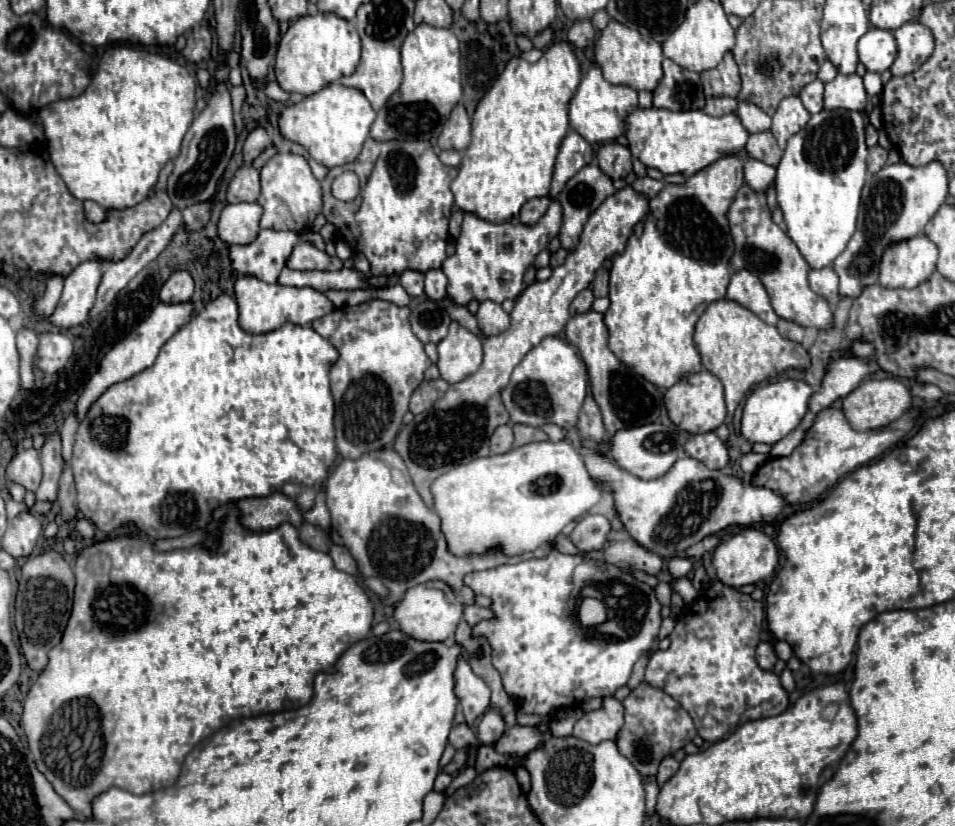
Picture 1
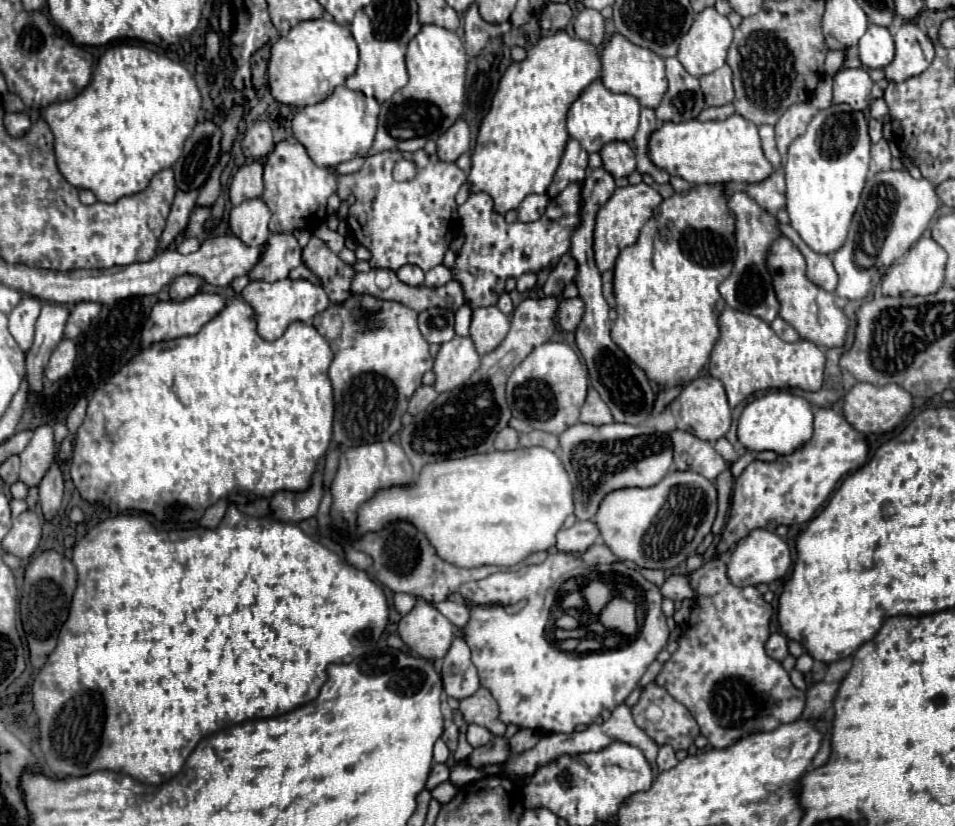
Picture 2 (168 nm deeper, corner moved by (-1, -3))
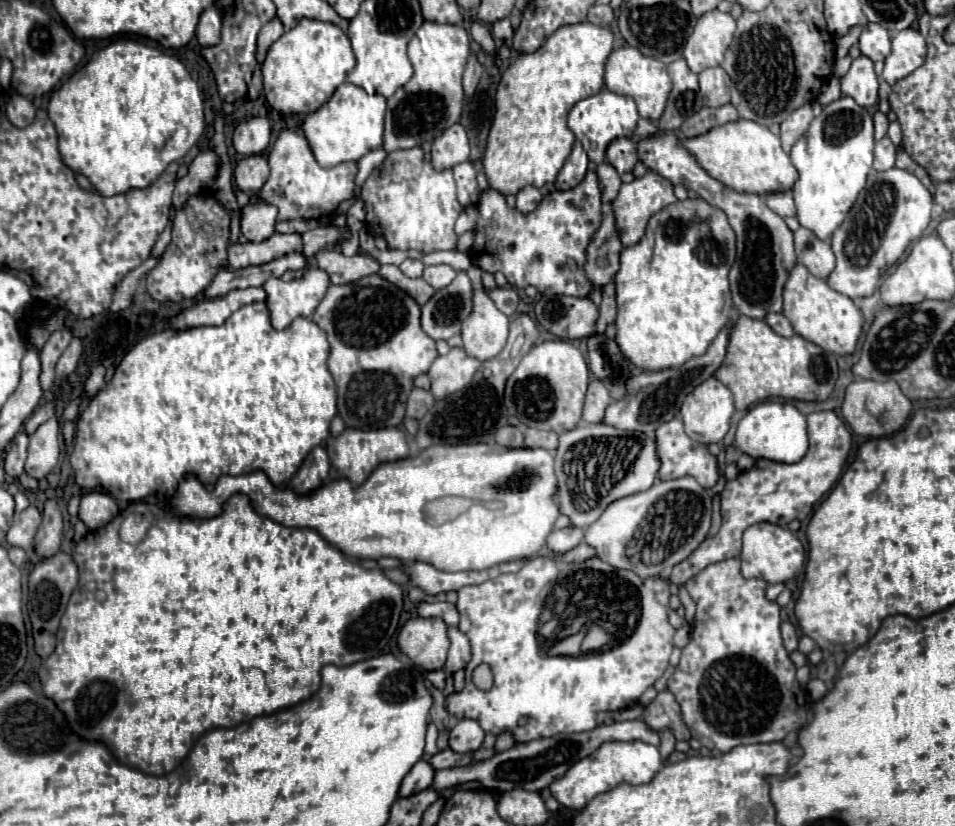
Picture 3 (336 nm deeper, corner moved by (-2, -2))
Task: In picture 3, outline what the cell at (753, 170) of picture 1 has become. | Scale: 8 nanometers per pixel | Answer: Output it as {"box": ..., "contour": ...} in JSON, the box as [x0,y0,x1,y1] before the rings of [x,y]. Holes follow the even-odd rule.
{"box":[764,190,796,218],"contour":[[[790,190],[780,192],[780,194],[768,194],[764,196],[764,202],[782,218],[786,216],[794,216],[796,214],[796,204],[794,204],[794,196]]]}

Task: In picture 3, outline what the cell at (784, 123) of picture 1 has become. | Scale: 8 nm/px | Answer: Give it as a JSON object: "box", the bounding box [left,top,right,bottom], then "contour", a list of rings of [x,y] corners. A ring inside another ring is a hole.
{"box":[780,104,814,154],"contour":[[[804,104],[804,106],[800,106],[798,110],[794,110],[794,112],[780,124],[780,140],[782,140],[782,148],[784,148],[786,154],[790,152],[790,148],[794,146],[794,142],[804,136],[804,132],[808,130],[812,118],[814,118],[812,104]]]}

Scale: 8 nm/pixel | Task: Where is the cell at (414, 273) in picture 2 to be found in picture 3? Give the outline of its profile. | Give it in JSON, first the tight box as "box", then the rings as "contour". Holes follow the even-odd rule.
{"box":[400,260,424,278],"contour":[[[404,260],[404,262],[400,264],[400,270],[402,270],[404,274],[408,274],[408,278],[418,278],[418,276],[422,276],[424,264],[422,264],[420,260]]]}

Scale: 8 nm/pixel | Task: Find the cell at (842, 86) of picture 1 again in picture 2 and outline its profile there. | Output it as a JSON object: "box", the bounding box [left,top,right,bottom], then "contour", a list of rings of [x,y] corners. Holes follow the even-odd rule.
{"box":[833,69,871,111],"contour":[[[845,69],[833,79],[833,103],[847,103],[855,111],[863,111],[871,103],[871,77],[865,69]]]}

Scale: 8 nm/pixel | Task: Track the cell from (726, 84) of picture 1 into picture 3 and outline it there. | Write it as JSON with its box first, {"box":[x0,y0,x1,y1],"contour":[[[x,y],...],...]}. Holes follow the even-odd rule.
{"box":[698,68,730,106],"contour":[[[708,68],[698,76],[700,76],[700,92],[706,100],[706,106],[724,106],[726,102],[730,102],[728,74],[724,72],[724,68]]]}

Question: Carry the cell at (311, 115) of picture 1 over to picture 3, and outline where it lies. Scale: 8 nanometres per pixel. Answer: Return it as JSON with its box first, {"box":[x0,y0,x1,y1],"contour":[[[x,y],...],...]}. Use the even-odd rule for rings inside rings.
{"box":[302,82,386,168],"contour":[[[344,82],[336,88],[334,96],[316,112],[308,114],[302,124],[306,140],[320,166],[332,168],[342,162],[360,160],[364,154],[382,148],[384,144],[384,114],[386,98],[376,94],[368,96],[360,86]]]}

